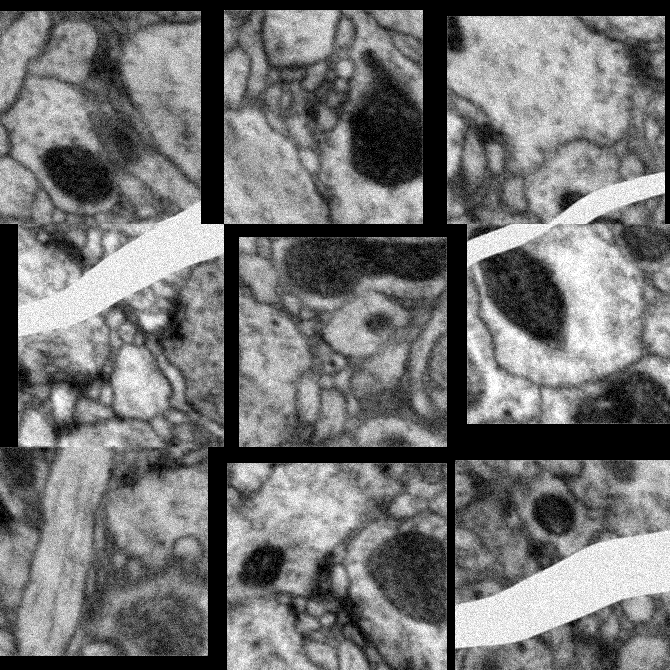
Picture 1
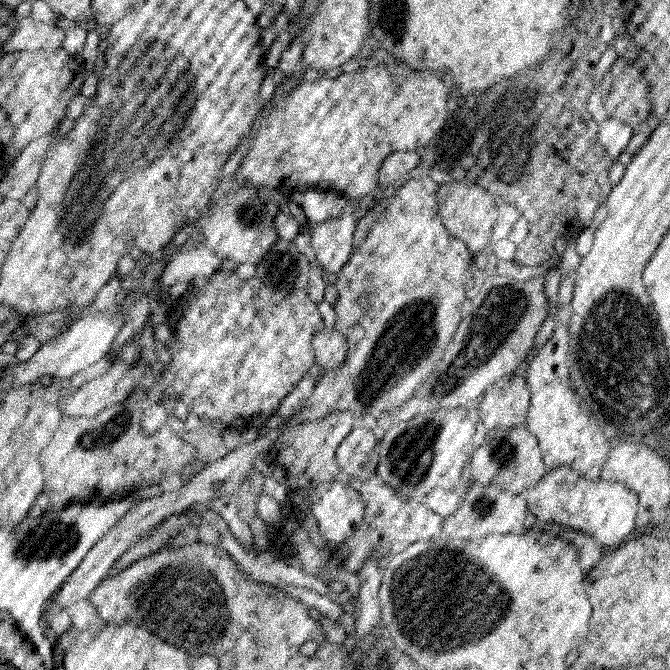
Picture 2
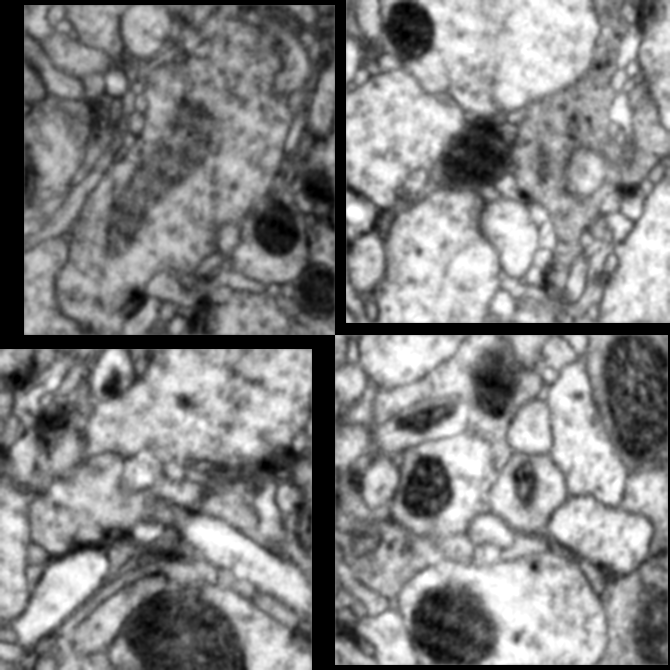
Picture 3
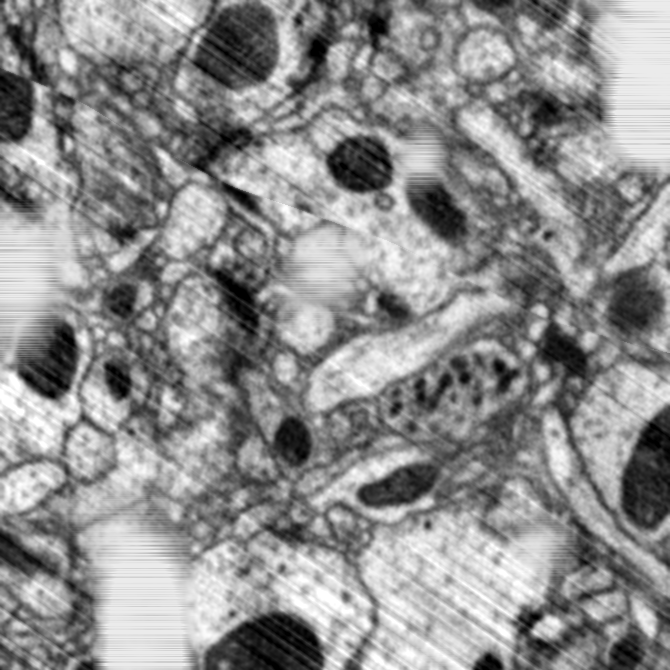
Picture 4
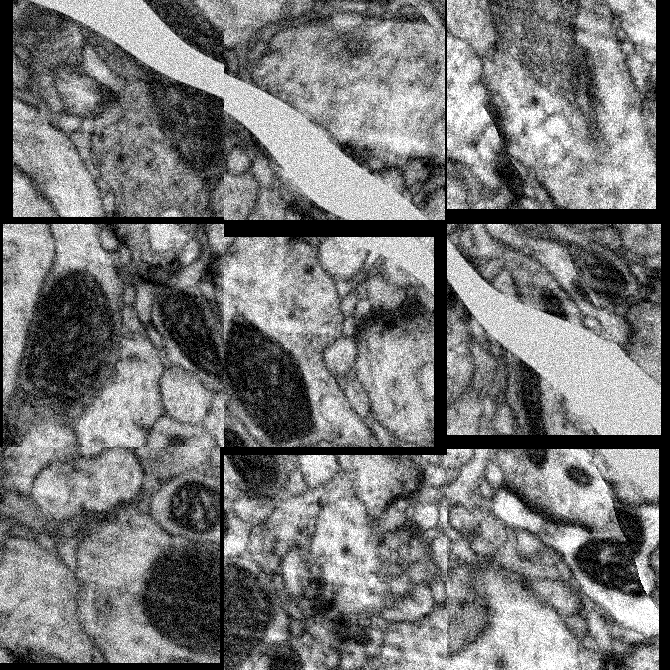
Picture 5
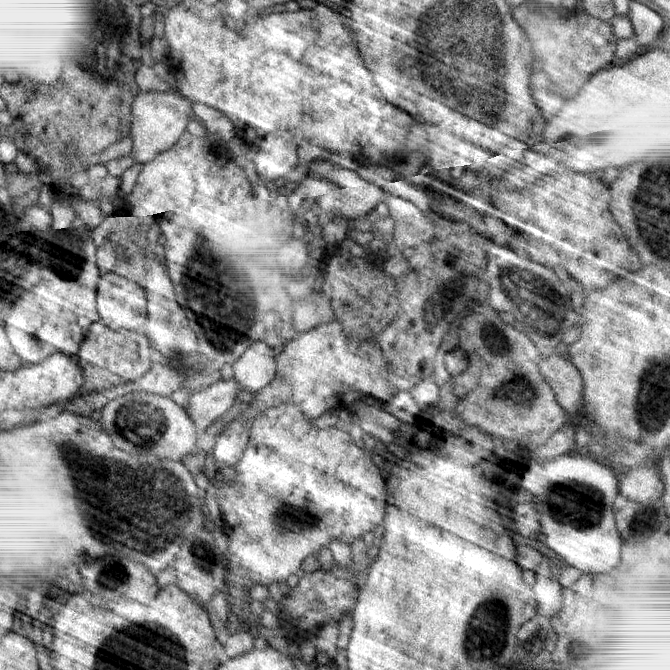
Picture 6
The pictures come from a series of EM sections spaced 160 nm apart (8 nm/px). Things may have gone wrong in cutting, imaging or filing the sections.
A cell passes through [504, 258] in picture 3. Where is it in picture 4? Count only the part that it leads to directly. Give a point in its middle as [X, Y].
[198, 215]

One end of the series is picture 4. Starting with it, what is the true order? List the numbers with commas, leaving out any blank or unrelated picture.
4, 1, 6, 5, 2, 3

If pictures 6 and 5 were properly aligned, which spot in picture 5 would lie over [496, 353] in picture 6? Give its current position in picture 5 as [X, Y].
[541, 406]

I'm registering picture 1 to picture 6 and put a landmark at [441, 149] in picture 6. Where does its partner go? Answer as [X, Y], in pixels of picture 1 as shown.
[105, 549]

